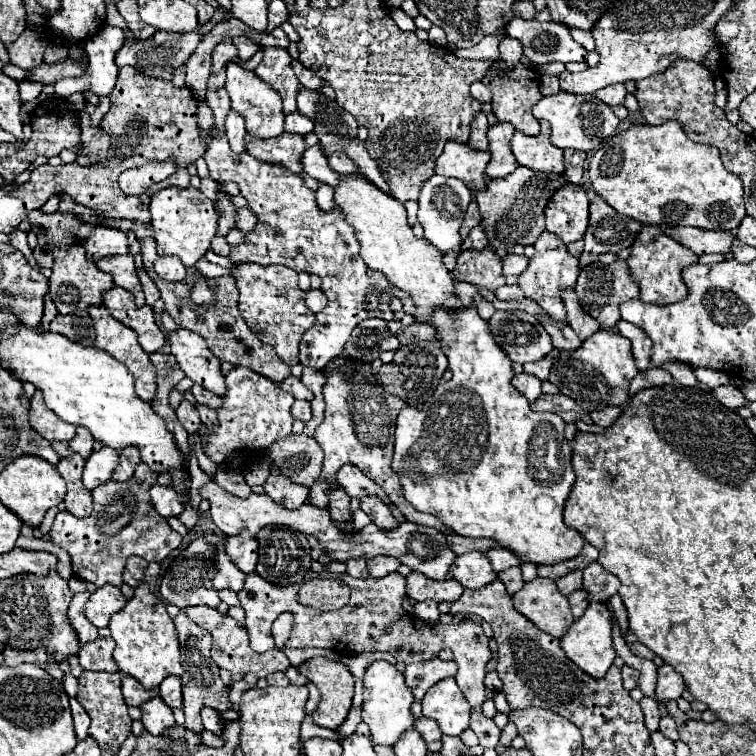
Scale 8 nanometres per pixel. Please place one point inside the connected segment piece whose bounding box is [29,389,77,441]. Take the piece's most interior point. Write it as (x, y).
(47, 424)

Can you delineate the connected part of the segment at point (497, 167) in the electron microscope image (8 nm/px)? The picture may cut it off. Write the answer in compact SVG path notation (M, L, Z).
M495 123L489 125L487 129L487 139L489 139L489 153L491 161L487 165L487 175L497 179L497 177L507 177L517 169L517 161L513 159L511 153L511 137L515 133L515 127L511 123Z

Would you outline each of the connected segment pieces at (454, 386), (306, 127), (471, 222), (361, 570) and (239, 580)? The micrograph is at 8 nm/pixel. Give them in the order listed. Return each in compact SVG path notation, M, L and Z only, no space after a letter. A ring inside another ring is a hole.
M469 305L469 307L463 307L459 311L455 309L445 309L445 307L435 307L433 315L431 315L431 321L437 329L437 341L439 341L439 347L441 351L447 355L449 359L449 369L453 373L453 377L439 385L435 389L435 393L431 395L431 399L421 407L421 409L415 409L411 405L405 405L401 411L399 411L399 417L397 417L397 431L395 431L395 453L393 453L393 471L399 475L399 481L401 481L401 487L403 487L403 495L405 499L417 509L417 511L423 511L423 513L431 513L435 517L439 517L447 527L451 527L457 535L463 535L463 537L487 537L487 539L495 539L499 541L501 547L513 551L515 555L521 557L521 561L531 561L531 563L537 563L537 565L553 565L553 563L559 563L559 561L565 561L565 559L571 559L575 557L581 547L583 547L583 537L579 531L567 527L563 523L563 509L565 509L565 501L575 485L575 471L573 471L573 465L571 465L571 455L573 455L573 449L569 445L569 441L565 439L565 421L561 417L557 417L555 413L533 413L531 407L529 407L529 401L525 399L525 395L521 395L513 385L511 385L511 379L515 377L515 371L513 371L513 361L509 359L509 355L495 343L495 335L489 327L489 321L481 319L479 313L477 313L477 307L475 305Z
M289 113L285 117L285 131L287 133L297 133L297 135L309 135L313 133L313 121L309 117L303 117L299 113Z
M473 199L473 201L469 203L469 211L467 211L467 217L463 219L463 225L461 225L461 237L465 239L465 237L469 235L469 231L471 231L475 225L479 225L479 221L481 221L481 213L479 213L477 201Z
M365 557L349 559L349 563L347 563L347 573L349 573L351 577L369 577L367 559L365 559Z
M223 543L217 545L217 575L213 579L213 587L217 589L231 589L239 593L245 585L245 573L237 571L237 567L231 563L231 559L225 555Z

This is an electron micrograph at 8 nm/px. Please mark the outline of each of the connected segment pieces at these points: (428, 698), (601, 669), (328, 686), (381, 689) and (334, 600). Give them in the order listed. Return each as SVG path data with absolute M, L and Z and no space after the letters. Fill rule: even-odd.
M455 679L435 683L423 697L423 715L433 717L445 735L461 735L469 727L469 711Z
M595 601L589 603L585 613L561 637L561 649L575 665L579 665L591 677L599 679L607 673L607 669L613 665L613 659L617 655L611 645L611 615L609 615L609 609L605 607L605 603L595 603Z
M317 657L299 665L299 673L317 685L321 705L313 713L313 721L327 729L337 729L347 719L353 699L355 677L343 663Z
M375 661L367 667L365 677L365 691L363 691L363 723L369 725L371 729L371 741L375 745L389 745L393 747L397 743L397 739L401 739L401 735L405 731L409 731L413 727L413 713L411 713L411 703L413 703L413 693L409 691L403 675L395 669L395 665L387 663L387 661Z
M317 577L311 581L305 581L299 589L301 603L309 607L317 607L319 611L333 611L349 603L351 589L341 579L325 579Z

